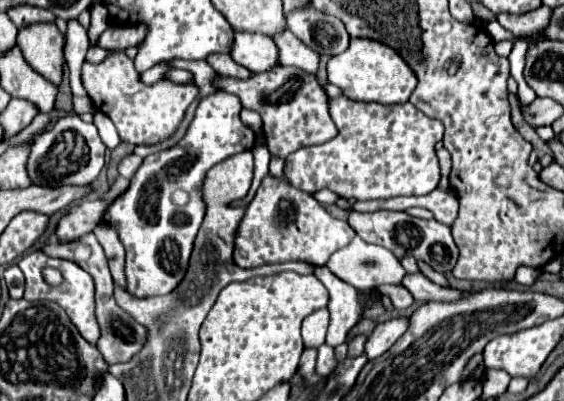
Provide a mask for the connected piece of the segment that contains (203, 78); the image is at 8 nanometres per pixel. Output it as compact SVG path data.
M167 60L165 64L171 66L171 68L189 70L189 72L193 74L193 78L195 78L195 86L199 88L199 98L217 92L217 90L211 86L211 82L213 82L213 78L215 78L217 74L215 74L215 70L213 70L205 60Z

